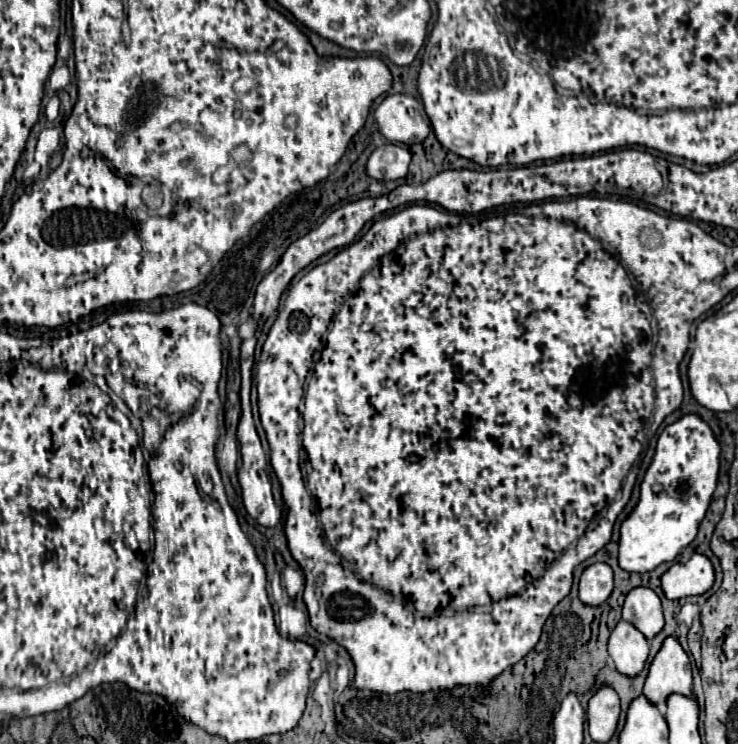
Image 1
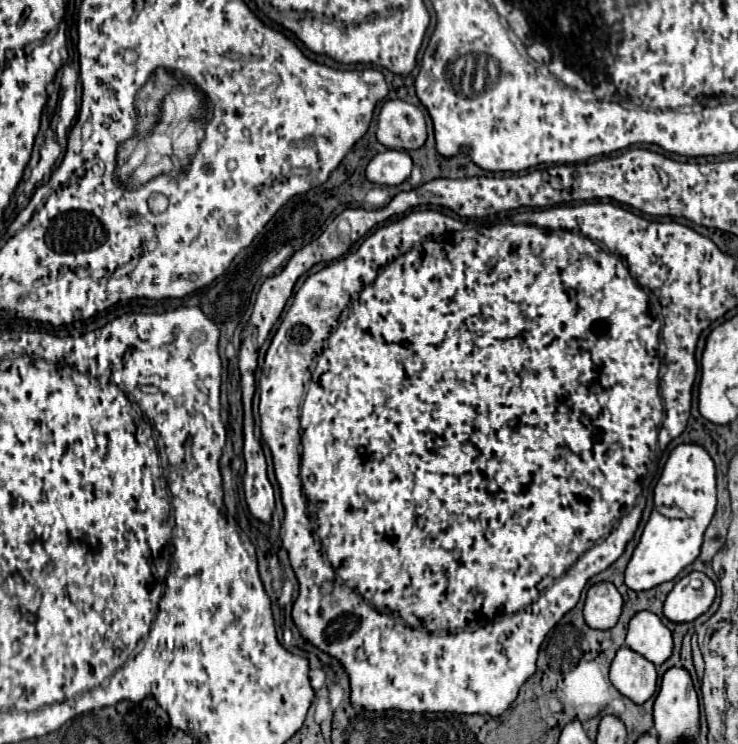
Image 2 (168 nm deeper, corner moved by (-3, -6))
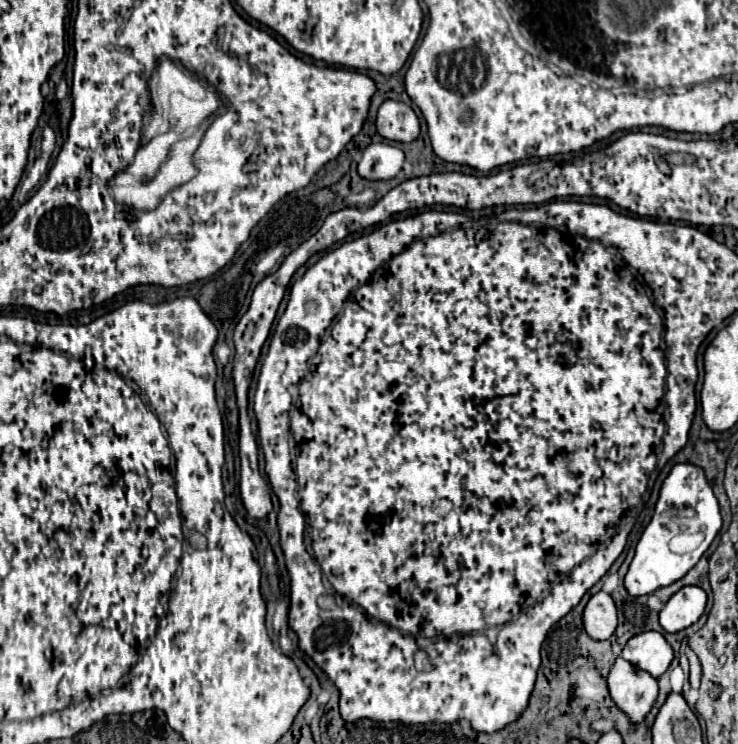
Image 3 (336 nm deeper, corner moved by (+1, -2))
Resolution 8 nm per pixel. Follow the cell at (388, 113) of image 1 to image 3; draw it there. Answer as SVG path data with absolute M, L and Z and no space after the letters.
M384 101L378 109L376 129L384 139L410 143L420 135L420 121L412 107L402 101Z

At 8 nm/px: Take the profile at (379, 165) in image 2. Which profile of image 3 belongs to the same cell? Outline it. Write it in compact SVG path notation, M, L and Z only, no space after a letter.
M372 143L364 149L364 157L358 163L358 173L364 179L380 181L392 179L402 171L404 153L388 143Z

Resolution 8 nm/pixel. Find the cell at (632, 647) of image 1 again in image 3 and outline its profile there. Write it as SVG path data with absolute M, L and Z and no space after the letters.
M618 657L608 675L608 687L614 703L628 713L630 721L640 723L658 697L658 681L648 671L636 671L632 663Z

